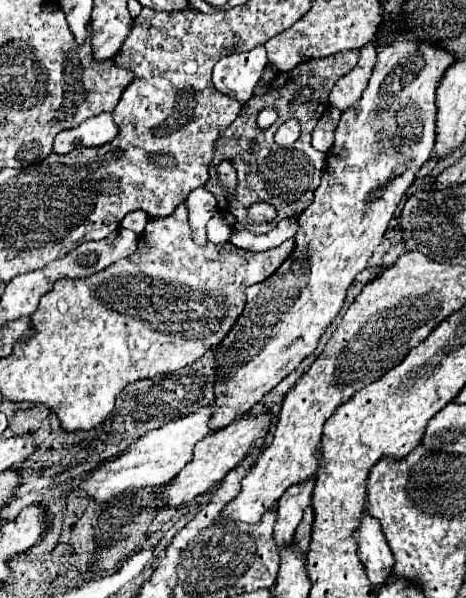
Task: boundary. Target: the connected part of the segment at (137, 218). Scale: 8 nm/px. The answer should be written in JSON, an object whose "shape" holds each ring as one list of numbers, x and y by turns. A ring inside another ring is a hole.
{"shape":[[134,210,134,212,130,212,130,214,122,220,122,228,130,228,130,230,134,230,136,234,142,234,146,222,148,222,146,212,142,212,142,210]]}

